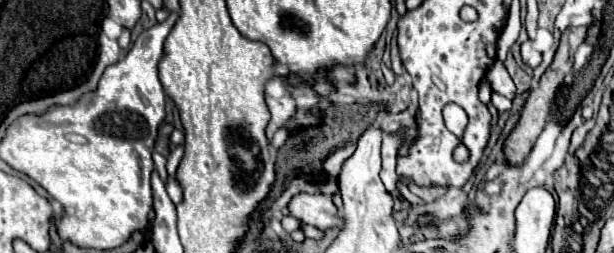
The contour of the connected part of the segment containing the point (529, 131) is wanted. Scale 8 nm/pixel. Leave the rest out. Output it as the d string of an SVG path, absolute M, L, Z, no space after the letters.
M569 27L569 29L563 31L561 43L559 43L557 53L555 53L555 57L553 57L553 63L551 63L549 69L543 73L539 85L529 91L529 97L527 97L523 109L521 109L521 117L519 117L515 129L509 133L509 137L507 137L505 143L503 143L503 155L505 155L505 161L507 161L509 165L521 165L521 163L525 161L525 157L527 157L529 151L533 149L533 145L535 145L539 133L541 133L543 127L547 125L547 121L549 121L549 117L551 117L551 103L553 103L553 99L555 99L555 91L561 87L565 75L571 73L571 69L573 69L573 53L575 53L577 47L583 43L585 31L587 31L587 27L577 27L577 29Z

